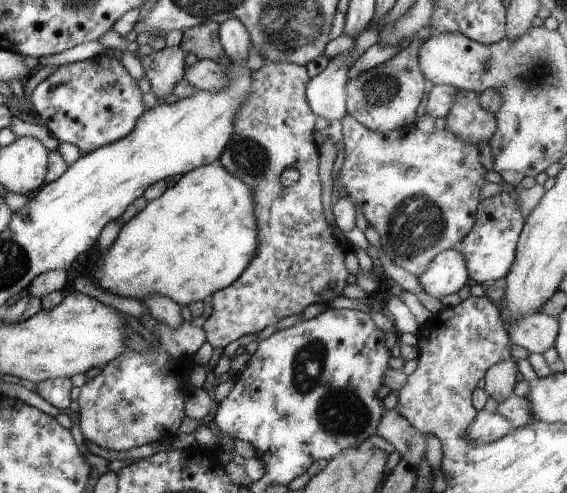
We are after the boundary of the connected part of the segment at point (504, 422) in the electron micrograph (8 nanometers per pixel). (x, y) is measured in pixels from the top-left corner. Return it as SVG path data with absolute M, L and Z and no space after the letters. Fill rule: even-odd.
M481 409L468 427L468 439L472 445L490 443L504 437L512 428L508 418Z

